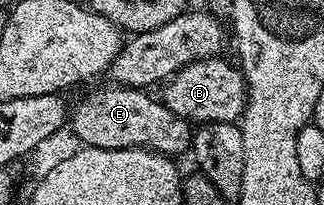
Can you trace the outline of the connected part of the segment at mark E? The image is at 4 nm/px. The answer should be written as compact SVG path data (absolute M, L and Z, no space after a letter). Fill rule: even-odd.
M107 85L104 91L95 91L92 95L87 95L79 104L74 104L73 110L69 115L70 130L75 130L75 135L80 139L80 144L83 147L96 147L97 149L125 149L126 147L146 147L148 151L156 151L158 155L166 155L168 157L179 157L182 151L186 152L191 145L191 137L193 134L193 127L188 120L183 119L177 113L173 113L166 107L158 98L150 99L146 90L137 87L116 87L114 85Z

